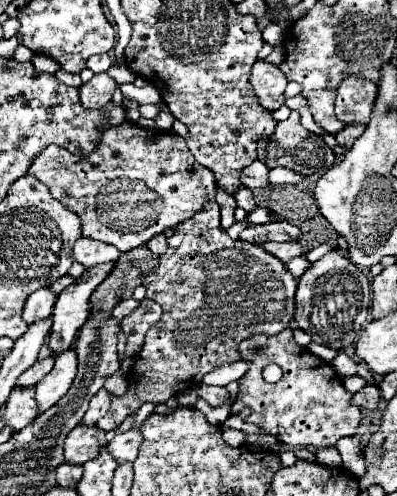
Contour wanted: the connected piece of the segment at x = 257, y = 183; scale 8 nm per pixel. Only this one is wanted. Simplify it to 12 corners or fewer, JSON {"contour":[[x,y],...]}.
{"contour":[[260,160],[242,170],[242,184],[250,190],[270,186],[270,170]]}

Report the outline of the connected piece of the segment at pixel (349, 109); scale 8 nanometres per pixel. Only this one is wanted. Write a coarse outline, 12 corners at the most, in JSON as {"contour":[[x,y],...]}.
{"contour":[[350,76],[336,90],[344,124],[370,118],[376,84]]}

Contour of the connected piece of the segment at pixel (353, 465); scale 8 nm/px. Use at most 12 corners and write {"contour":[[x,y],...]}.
{"contour":[[360,436],[338,440],[344,468],[358,478],[366,474]]}

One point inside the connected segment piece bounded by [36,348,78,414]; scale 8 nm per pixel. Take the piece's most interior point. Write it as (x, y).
(53, 386)

